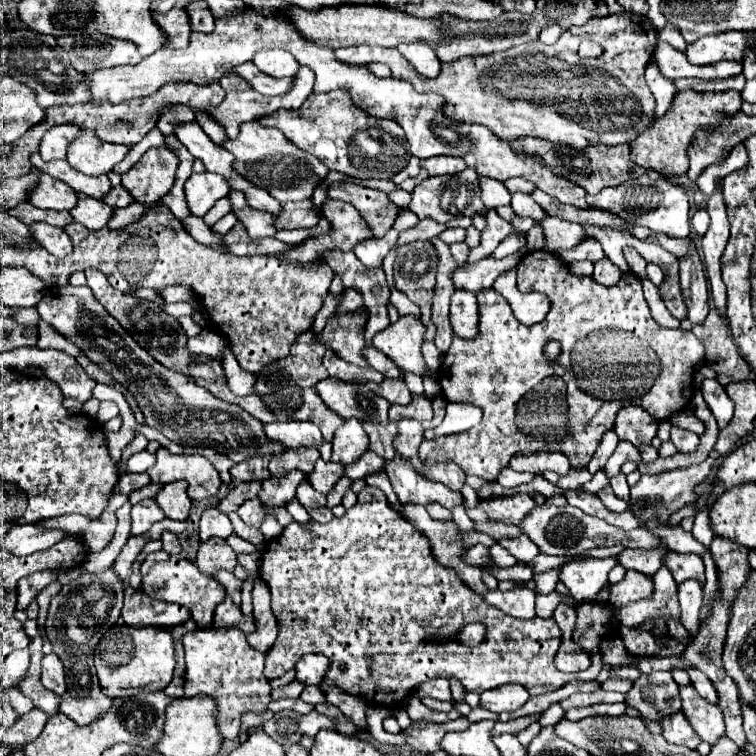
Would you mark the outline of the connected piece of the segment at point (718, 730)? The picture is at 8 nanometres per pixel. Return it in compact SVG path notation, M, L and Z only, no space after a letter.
M682 686L680 696L682 696L682 712L690 720L692 728L704 742L714 746L724 736L722 710L710 702L704 702L704 698L700 698L696 690L692 690L692 686Z

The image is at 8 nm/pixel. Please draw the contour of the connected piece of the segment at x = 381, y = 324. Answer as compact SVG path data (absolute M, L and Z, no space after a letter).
M332 250L324 262L342 276L346 288L356 288L364 304L370 308L370 320L366 324L366 340L370 342L376 332L390 324L386 304L390 300L390 288L382 268L366 268L354 252L344 254L342 250Z

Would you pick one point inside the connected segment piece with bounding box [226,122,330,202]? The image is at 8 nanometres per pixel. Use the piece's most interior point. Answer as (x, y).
(264, 157)

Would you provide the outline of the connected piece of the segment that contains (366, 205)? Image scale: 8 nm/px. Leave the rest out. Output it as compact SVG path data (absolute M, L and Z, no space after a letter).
M330 184L328 198L340 198L344 202L350 202L368 222L372 238L381 238L382 234L386 234L398 216L398 206L388 200L386 192L364 188L360 184Z

